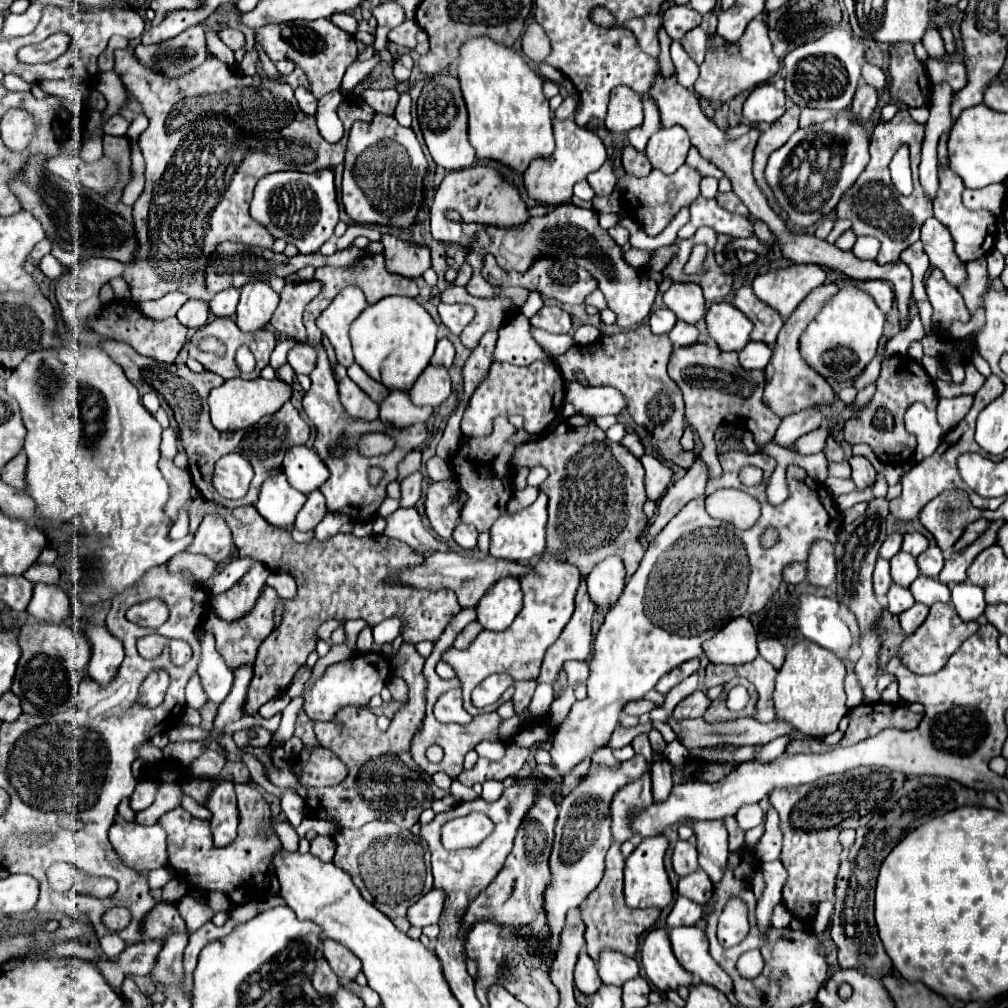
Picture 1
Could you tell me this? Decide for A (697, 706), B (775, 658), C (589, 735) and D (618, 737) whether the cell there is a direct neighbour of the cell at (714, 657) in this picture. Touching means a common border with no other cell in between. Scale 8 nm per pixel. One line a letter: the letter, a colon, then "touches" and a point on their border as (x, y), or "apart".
A: apart
B: touches (757, 648)
C: touches (719, 629)
D: apart

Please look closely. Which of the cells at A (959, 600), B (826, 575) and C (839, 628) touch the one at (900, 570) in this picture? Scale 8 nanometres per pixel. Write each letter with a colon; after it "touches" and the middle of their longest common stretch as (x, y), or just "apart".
A: apart
B: apart
C: apart

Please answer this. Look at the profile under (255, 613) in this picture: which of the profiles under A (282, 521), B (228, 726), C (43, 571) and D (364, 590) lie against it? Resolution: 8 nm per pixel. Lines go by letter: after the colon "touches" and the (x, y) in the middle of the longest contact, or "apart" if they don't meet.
A: apart
B: touches (242, 666)
C: apart
D: touches (260, 644)

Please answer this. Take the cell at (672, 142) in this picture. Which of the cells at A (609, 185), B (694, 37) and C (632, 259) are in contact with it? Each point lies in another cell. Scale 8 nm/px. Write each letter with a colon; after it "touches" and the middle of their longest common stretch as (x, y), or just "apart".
A: apart
B: apart
C: apart

